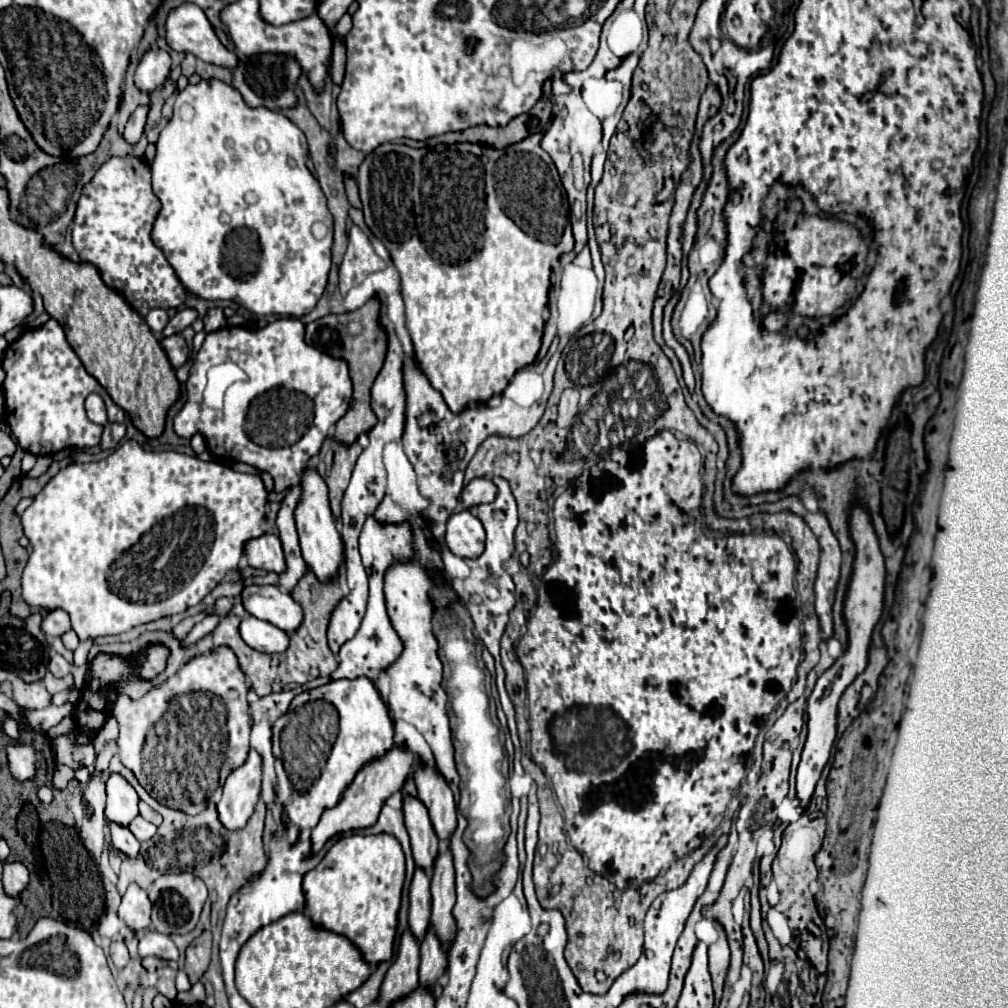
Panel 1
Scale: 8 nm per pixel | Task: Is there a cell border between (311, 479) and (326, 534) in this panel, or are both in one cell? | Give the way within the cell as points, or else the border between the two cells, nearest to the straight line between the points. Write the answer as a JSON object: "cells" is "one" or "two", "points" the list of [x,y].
{"cells":"one","points":[[318,496]]}

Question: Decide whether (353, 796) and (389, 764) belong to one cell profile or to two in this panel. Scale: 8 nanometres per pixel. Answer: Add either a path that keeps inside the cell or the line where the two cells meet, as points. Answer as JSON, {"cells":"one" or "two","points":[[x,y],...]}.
{"cells":"one","points":[[351,799],[362,798],[378,779]]}

